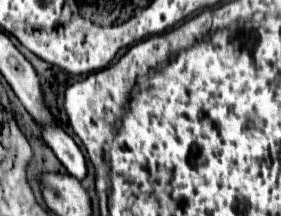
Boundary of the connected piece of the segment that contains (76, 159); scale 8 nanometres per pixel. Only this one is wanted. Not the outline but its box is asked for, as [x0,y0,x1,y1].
[41,126,87,180]

